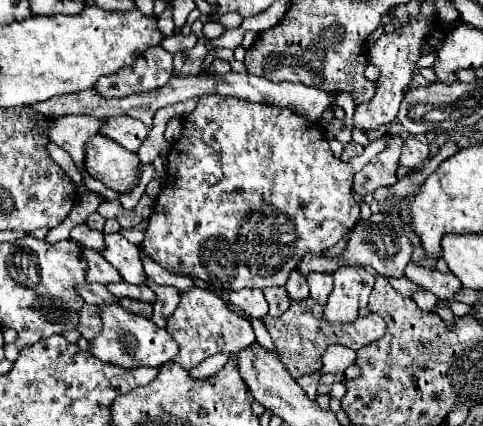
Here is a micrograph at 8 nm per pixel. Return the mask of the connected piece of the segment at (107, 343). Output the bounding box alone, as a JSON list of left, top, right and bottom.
[88,299,178,369]

